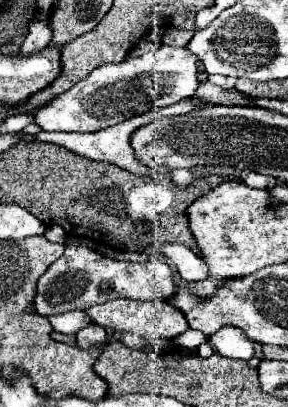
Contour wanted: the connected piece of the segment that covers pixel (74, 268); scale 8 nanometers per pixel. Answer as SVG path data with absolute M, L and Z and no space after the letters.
M66 246L66 252L48 266L48 270L38 278L34 310L44 316L62 314L68 310L86 310L90 304L108 302L112 298L134 298L134 300L168 300L174 292L174 274L170 266L152 256L144 262L122 262L102 256L90 248Z

